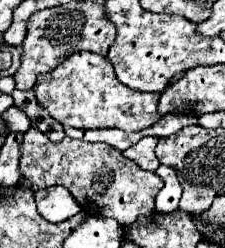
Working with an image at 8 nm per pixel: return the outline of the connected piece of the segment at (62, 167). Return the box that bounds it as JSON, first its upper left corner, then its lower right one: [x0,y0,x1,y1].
[18,127,164,227]

